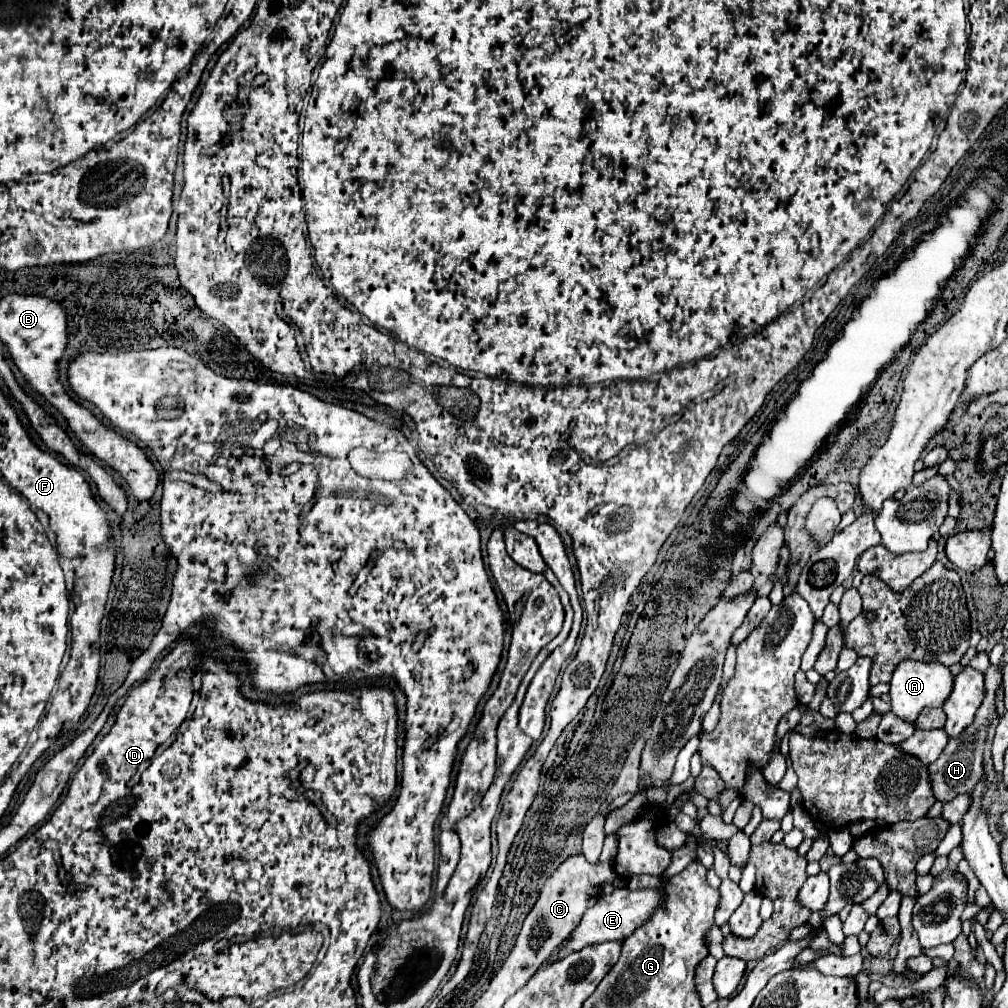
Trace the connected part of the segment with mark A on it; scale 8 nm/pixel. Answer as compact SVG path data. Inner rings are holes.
M902 661L892 675L890 681L890 705L892 713L906 719L916 721L924 707L942 707L946 697L950 695L954 683L954 675L942 663L924 663L924 661Z

